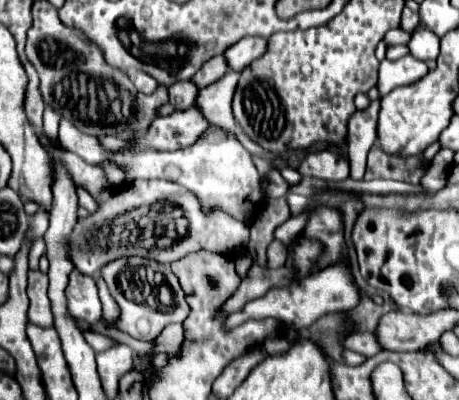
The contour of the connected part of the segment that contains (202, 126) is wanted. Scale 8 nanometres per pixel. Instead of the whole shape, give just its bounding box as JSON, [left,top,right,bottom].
[136,106,210,150]

